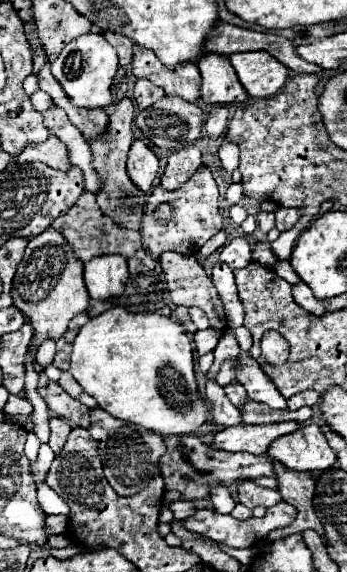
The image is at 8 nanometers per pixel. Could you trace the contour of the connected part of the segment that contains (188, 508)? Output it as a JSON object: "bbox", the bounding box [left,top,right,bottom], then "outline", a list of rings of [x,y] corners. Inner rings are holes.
{"bbox":[168,499,198,519],"outline":[[[186,499],[174,501],[174,503],[170,503],[168,507],[172,509],[174,519],[188,519],[188,517],[192,517],[192,515],[198,511],[196,503],[190,503],[190,501],[186,501]]]}

